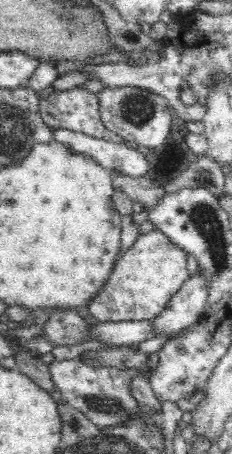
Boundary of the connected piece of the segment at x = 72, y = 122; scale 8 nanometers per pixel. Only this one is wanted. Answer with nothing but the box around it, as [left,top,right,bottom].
[39,87,125,143]

